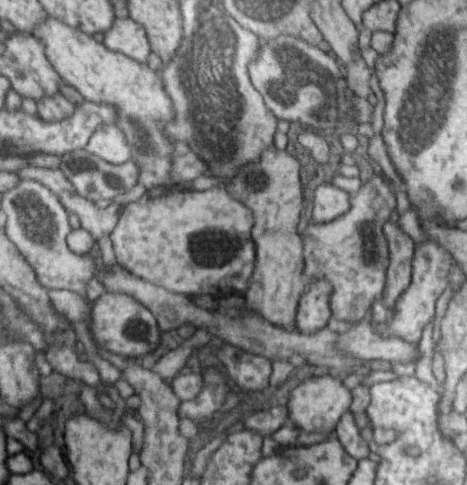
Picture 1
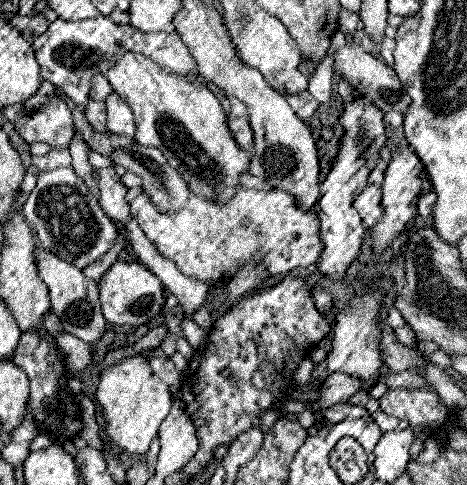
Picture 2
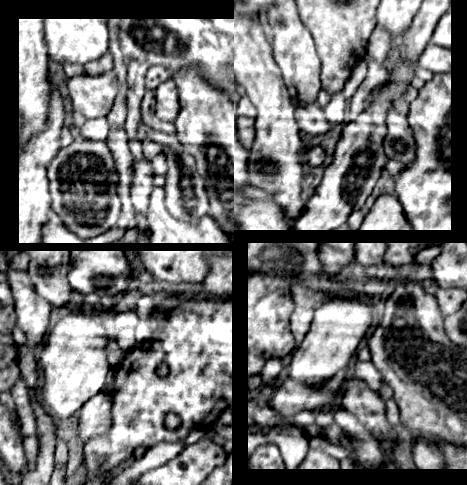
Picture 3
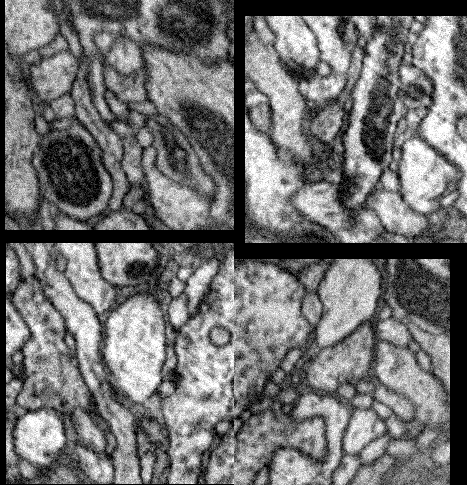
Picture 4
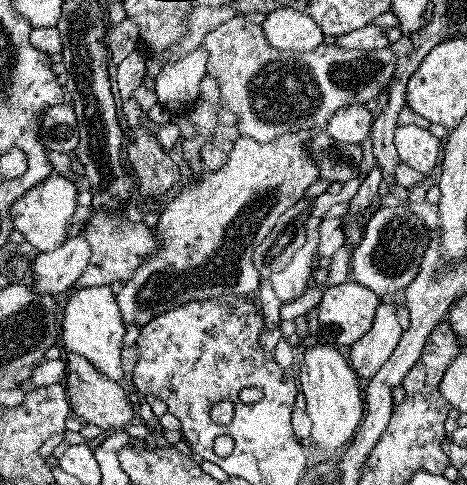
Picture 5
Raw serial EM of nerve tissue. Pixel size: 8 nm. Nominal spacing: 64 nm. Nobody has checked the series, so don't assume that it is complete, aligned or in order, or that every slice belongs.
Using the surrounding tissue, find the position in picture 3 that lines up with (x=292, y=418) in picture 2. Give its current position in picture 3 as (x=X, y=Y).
(x=212, y=438)

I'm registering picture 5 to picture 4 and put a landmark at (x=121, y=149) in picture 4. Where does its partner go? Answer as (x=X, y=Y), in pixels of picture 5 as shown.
(x=347, y=222)

